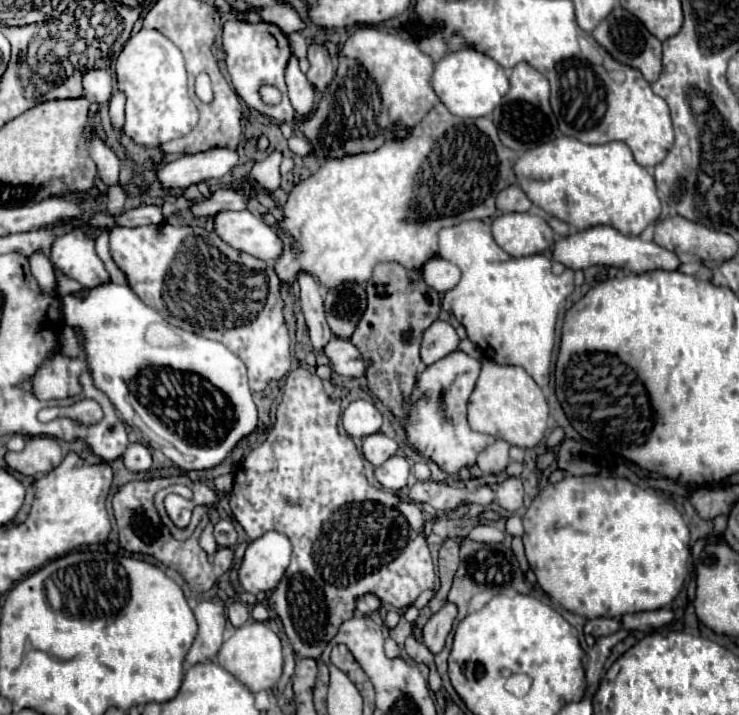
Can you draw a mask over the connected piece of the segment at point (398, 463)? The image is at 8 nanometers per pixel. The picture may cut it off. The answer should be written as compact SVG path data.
M394 455L390 457L388 461L384 461L382 465L378 465L374 469L374 475L378 479L378 483L386 489L392 489L392 491L398 491L406 485L406 479L408 479L408 461L406 457L402 455Z

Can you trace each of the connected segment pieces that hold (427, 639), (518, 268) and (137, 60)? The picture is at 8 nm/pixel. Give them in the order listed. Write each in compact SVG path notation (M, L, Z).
M446 603L438 613L434 613L426 621L426 625L422 629L422 633L424 633L424 645L434 655L438 655L442 651L442 647L446 643L446 637L448 637L450 629L452 629L452 623L454 623L456 613L458 613L456 611L456 605L454 603Z
M464 221L456 227L448 227L440 231L440 257L456 263L462 271L460 283L446 291L442 297L442 309L454 313L454 317L466 327L468 339L478 345L486 359L492 359L500 365L518 365L524 367L532 379L546 387L550 381L550 365L552 365L552 349L556 337L556 315L560 303L574 291L574 271L566 269L562 275L552 273L552 261L546 255L530 255L530 257L510 257L506 255L496 241L492 239L490 227L482 221Z
M142 29L128 39L116 59L116 89L126 95L126 123L124 133L140 147L160 147L166 141L184 137L198 123L198 111L188 95L188 75L180 49L158 31Z

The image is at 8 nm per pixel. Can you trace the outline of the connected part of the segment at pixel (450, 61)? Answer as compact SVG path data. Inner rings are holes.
M464 49L464 51L450 53L448 57L436 63L434 75L432 75L432 87L438 99L448 107L448 111L452 111L452 115L484 117L494 111L500 99L508 93L510 85L508 85L508 77L504 69L494 59L474 49Z

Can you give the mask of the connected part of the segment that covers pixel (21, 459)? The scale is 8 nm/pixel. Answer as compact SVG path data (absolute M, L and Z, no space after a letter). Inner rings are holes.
M32 437L26 441L26 447L20 453L8 451L4 459L10 469L22 475L38 477L60 465L62 451L58 441L52 437Z

